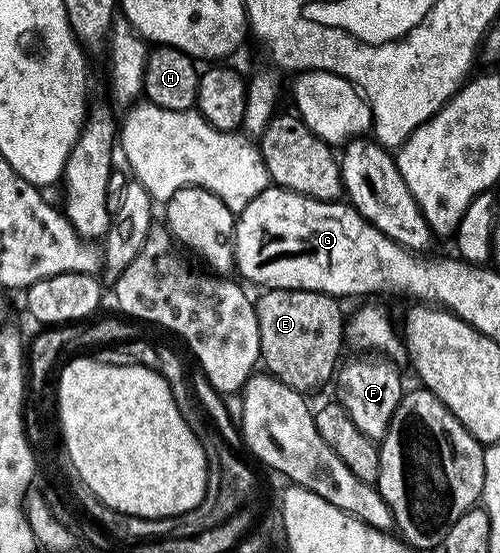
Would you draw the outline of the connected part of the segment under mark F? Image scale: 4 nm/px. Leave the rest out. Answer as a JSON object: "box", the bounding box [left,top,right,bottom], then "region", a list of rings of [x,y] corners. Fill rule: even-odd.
{"box":[336,354,404,442],"region":[[[362,354],[359,357],[359,360],[354,360],[351,364],[343,363],[337,369],[338,396],[336,400],[344,406],[344,410],[348,410],[348,418],[356,422],[360,434],[364,434],[369,440],[381,442],[392,422],[392,414],[404,395],[402,376],[390,365],[393,363],[389,359],[379,358],[374,354]]]}

